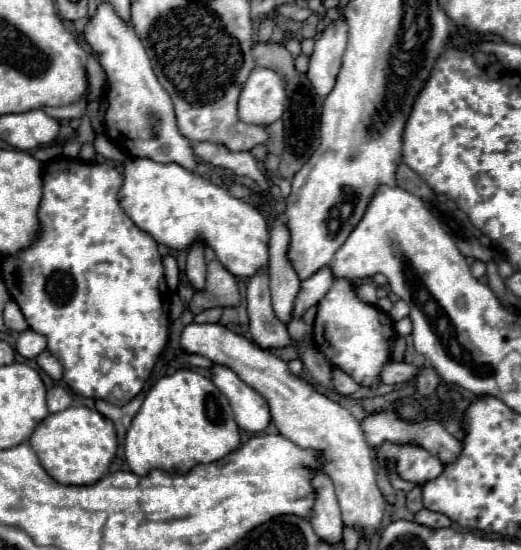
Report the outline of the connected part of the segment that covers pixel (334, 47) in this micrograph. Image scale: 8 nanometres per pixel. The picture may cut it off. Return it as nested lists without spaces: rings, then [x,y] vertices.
[[[335,21],[327,25],[321,39],[315,41],[315,51],[309,61],[307,79],[311,81],[315,93],[325,99],[333,87],[337,73],[341,69],[341,57],[347,45],[347,25],[345,21]]]

